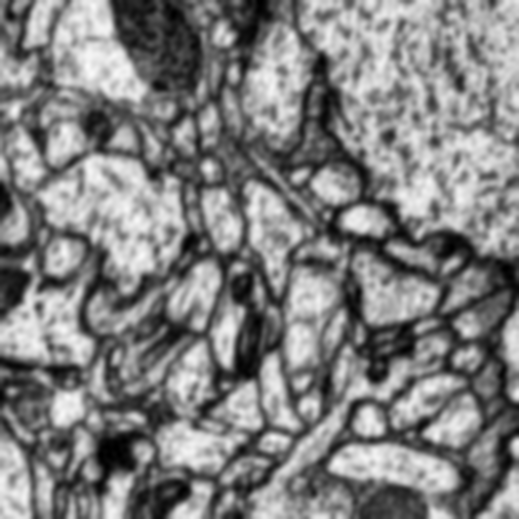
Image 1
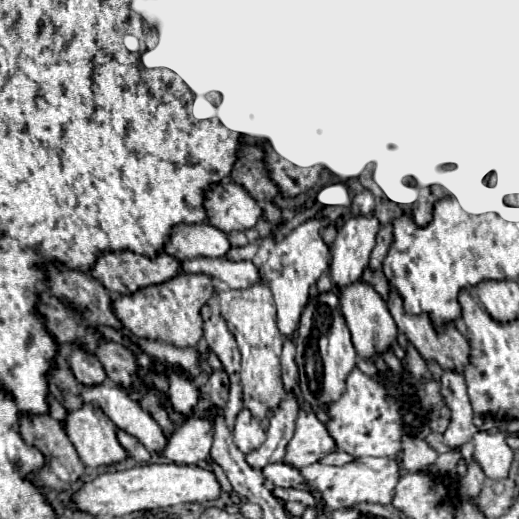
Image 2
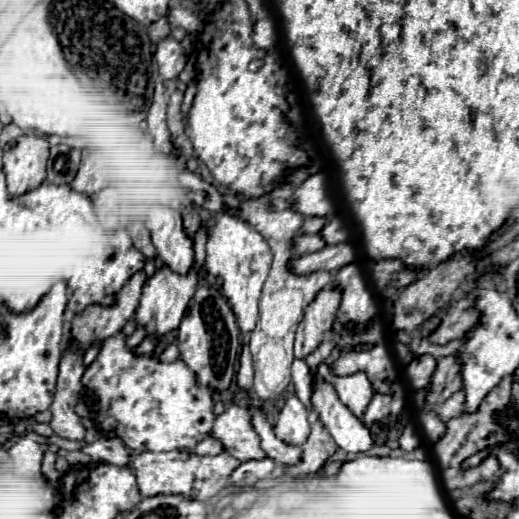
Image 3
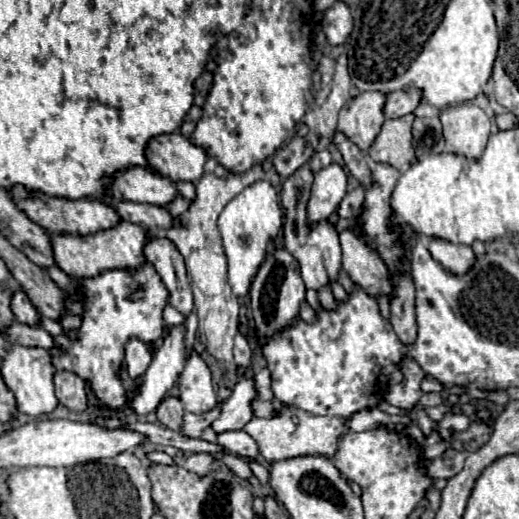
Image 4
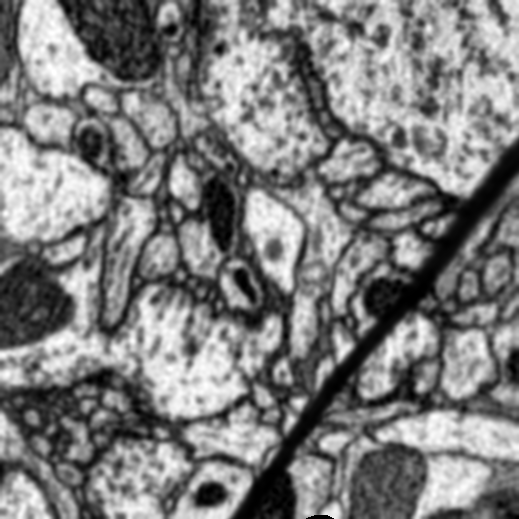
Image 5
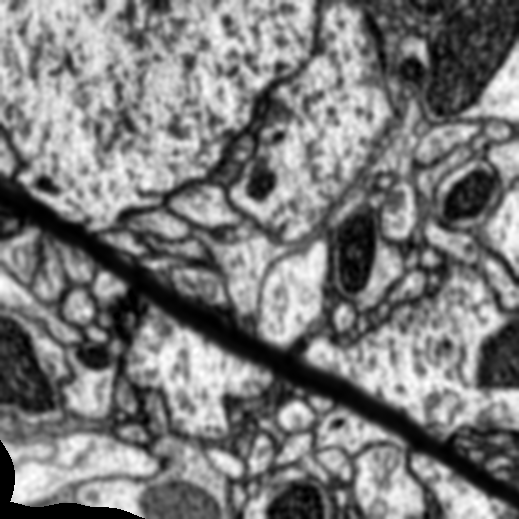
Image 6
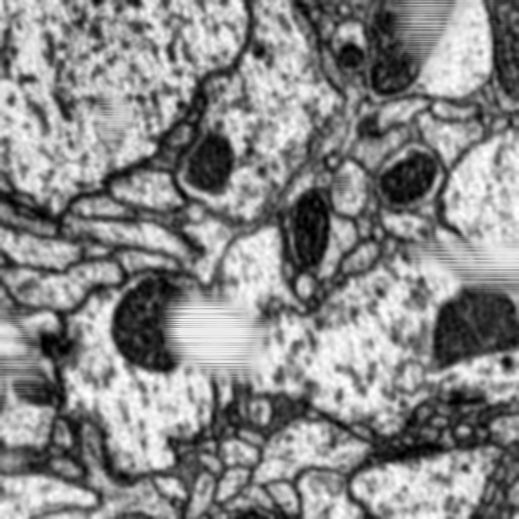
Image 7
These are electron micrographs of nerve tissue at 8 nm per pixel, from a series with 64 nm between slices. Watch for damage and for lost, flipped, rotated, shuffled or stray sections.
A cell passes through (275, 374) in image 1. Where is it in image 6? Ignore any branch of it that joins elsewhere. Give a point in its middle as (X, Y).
(262, 456)

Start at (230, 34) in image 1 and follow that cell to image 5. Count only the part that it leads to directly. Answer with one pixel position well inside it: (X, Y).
(169, 20)

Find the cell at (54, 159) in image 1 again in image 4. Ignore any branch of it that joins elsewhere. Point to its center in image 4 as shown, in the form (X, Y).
(467, 128)

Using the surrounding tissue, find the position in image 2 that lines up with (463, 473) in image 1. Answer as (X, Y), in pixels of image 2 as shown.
(90, 490)

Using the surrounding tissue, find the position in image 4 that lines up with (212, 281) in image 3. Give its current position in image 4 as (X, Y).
(276, 246)

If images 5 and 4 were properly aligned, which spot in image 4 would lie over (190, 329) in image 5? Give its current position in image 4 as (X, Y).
(329, 321)

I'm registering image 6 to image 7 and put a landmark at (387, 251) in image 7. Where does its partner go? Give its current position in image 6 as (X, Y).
(432, 275)

